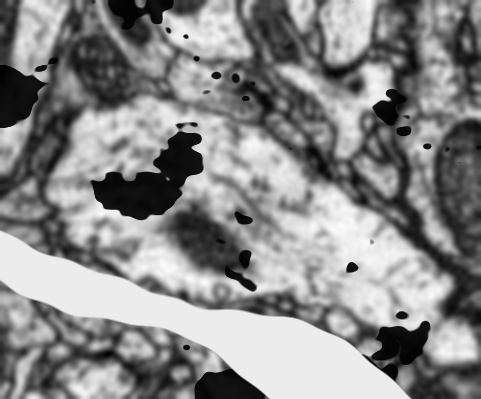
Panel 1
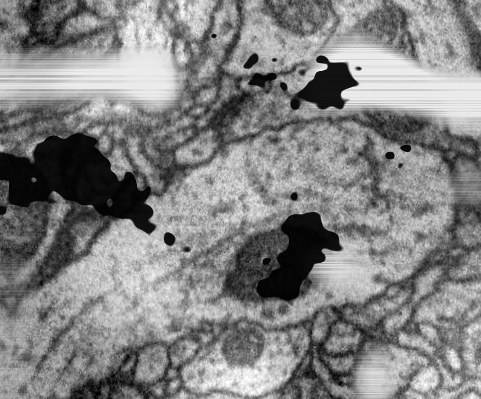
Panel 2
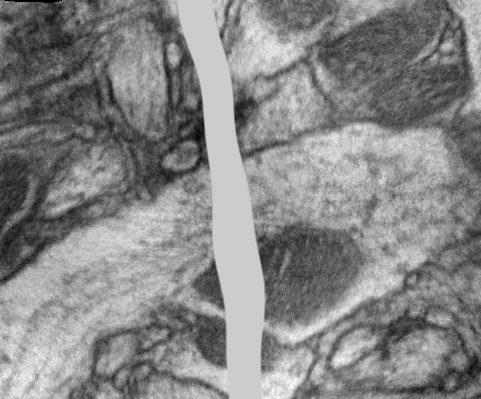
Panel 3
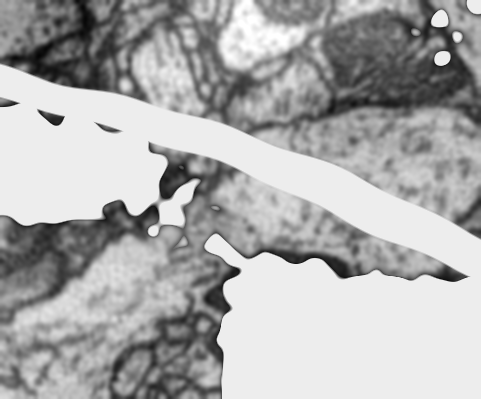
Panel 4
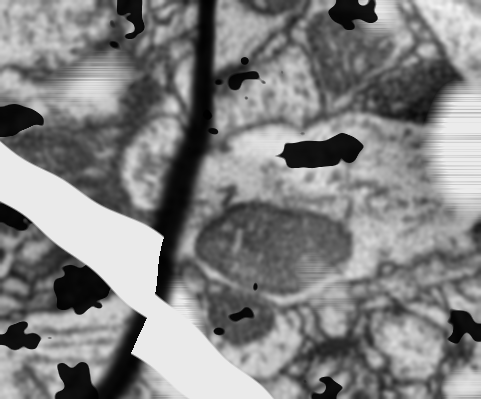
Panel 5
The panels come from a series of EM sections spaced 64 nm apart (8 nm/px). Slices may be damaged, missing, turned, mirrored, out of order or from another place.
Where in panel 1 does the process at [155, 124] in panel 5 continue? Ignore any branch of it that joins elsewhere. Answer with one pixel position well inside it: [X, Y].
[384, 177]

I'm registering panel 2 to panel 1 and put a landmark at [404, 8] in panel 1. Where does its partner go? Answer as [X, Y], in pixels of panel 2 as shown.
[86, 26]

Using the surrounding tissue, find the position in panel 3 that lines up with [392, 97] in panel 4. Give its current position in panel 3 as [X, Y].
[388, 112]

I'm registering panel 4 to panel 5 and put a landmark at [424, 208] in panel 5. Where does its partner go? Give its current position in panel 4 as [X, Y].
[430, 195]

